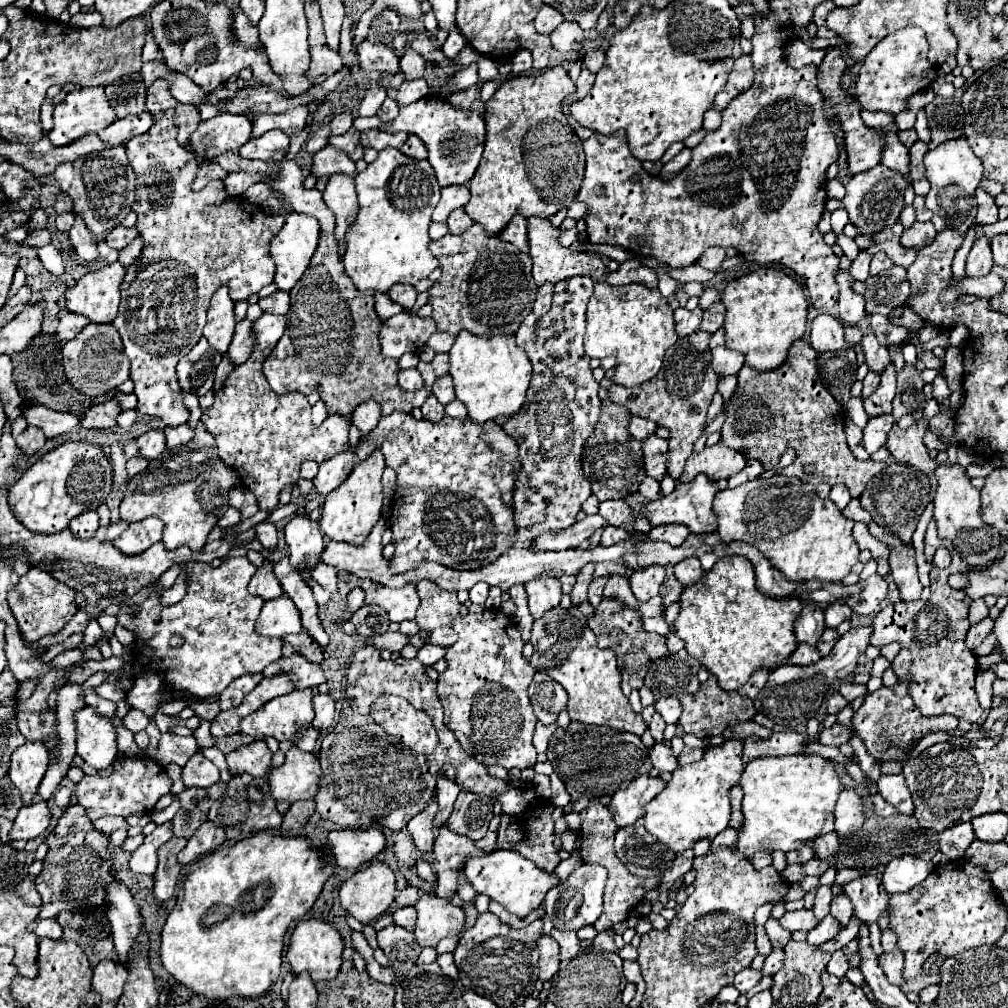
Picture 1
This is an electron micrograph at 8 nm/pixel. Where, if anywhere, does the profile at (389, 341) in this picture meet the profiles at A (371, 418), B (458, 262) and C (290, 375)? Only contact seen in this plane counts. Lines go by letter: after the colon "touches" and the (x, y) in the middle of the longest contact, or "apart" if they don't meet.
A: apart
B: touches (433, 322)
C: touches (380, 345)

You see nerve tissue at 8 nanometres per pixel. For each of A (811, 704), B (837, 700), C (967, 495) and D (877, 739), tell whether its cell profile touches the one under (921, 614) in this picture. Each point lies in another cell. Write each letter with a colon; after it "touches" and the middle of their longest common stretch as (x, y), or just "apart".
A: touches (872, 633)
B: apart
C: touches (951, 544)
D: touches (918, 708)

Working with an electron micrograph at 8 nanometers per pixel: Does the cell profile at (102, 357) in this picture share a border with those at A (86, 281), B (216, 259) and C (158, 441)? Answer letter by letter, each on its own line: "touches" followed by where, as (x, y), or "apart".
A: touches (100, 323)
B: touches (123, 347)
C: apart

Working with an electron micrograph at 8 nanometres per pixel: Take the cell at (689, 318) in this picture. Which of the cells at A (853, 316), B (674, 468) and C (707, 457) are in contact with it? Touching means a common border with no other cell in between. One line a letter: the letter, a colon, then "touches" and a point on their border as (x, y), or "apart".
A: apart
B: touches (689, 333)
C: apart

